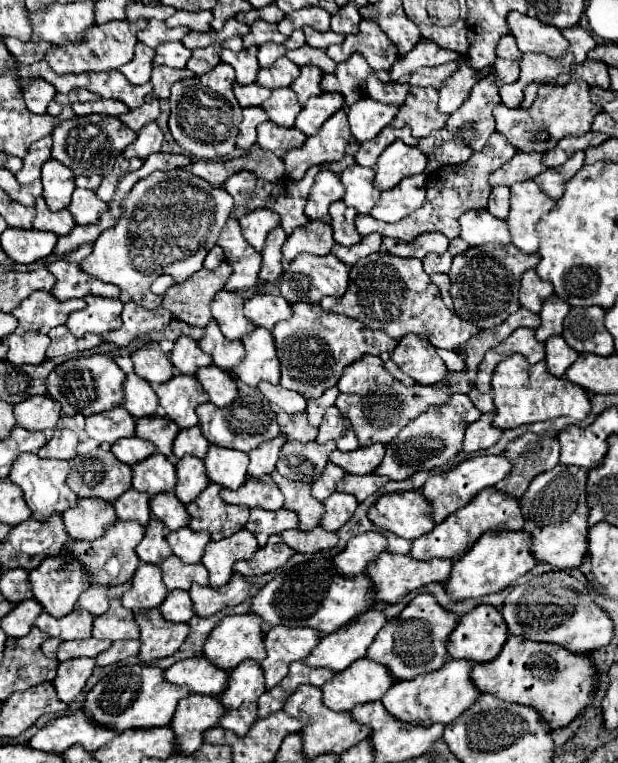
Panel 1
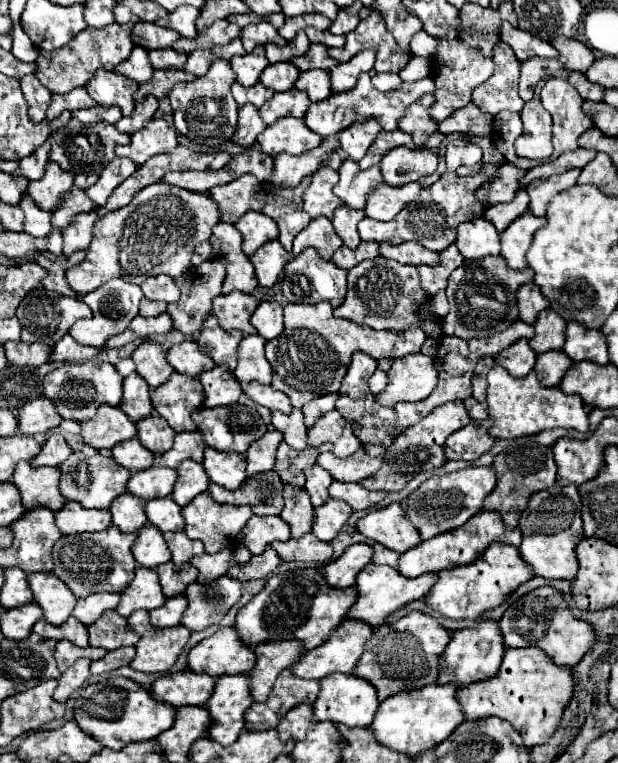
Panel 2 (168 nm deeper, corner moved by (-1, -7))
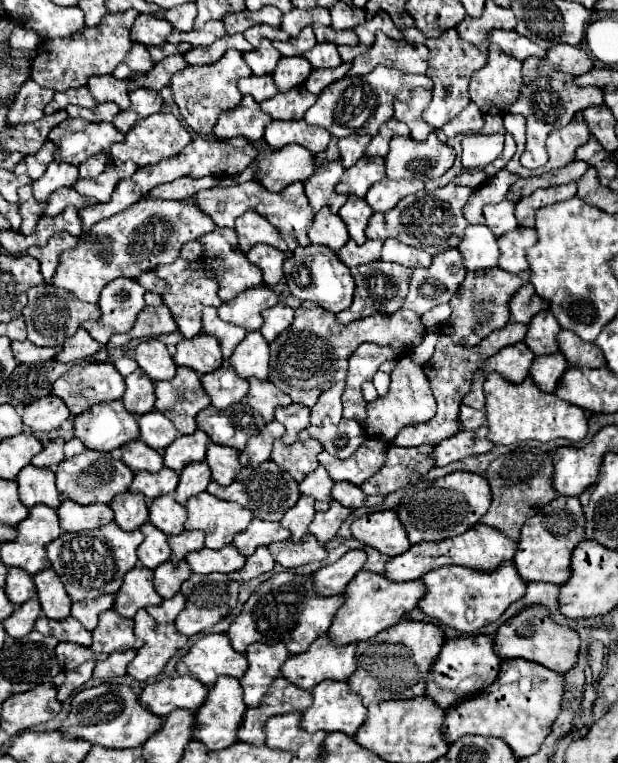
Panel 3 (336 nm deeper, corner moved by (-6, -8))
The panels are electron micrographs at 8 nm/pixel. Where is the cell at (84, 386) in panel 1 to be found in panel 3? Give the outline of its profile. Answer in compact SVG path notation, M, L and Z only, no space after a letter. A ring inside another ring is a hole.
M109 361L77 363L53 383L53 395L67 403L71 415L79 415L101 401L121 399L123 393L125 381Z

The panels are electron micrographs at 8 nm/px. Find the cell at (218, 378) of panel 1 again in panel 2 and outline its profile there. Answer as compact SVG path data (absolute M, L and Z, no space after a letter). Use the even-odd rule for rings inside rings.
M214 366L212 370L206 370L200 374L200 382L204 386L204 404L208 408L216 406L228 406L232 402L238 402L242 396L240 382L224 368L224 366Z

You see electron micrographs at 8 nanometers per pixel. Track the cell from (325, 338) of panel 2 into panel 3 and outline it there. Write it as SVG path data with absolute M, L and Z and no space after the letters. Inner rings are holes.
M303 301L295 309L293 323L275 341L271 341L269 381L285 391L293 403L313 407L323 391L333 387L337 381L345 381L347 361L361 343L377 343L393 349L407 345L407 349L413 349L423 341L423 333L425 327L419 315L409 309L399 309L393 315L377 313L355 323L341 325L333 313L321 309L313 301Z

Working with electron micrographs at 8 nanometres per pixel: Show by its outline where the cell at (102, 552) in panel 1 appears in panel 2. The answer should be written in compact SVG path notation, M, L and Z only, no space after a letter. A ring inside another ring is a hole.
M118 526L102 532L84 532L62 536L54 546L54 574L66 582L76 598L86 598L96 592L122 592L134 578L136 560L130 552L136 534L124 534Z

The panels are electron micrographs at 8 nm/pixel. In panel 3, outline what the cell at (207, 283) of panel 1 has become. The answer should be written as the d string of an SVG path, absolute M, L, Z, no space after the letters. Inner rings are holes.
M181 257L169 265L161 265L161 267L153 269L153 273L169 285L169 291L161 293L161 299L163 299L163 305L167 305L171 309L173 319L177 321L177 327L183 333L183 337L189 339L189 337L199 335L201 333L201 311L203 311L203 307L207 307L207 305L219 307L221 305L221 299L217 295L215 273L201 269L201 267L197 267L197 263L189 263Z

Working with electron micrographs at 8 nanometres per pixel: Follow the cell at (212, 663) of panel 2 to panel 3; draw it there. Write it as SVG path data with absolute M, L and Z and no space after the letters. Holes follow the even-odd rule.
M205 635L201 637L181 659L191 677L211 687L217 677L227 675L241 679L247 671L245 655L233 651L227 635Z

